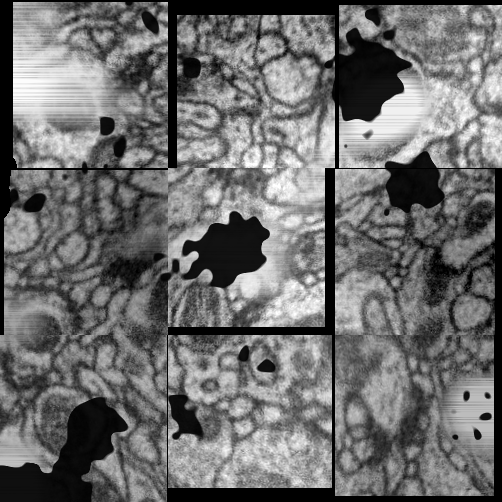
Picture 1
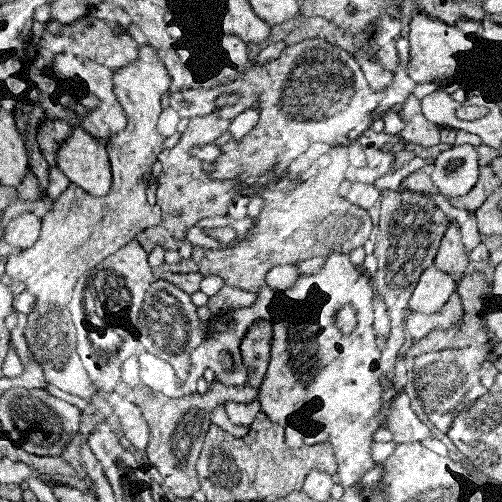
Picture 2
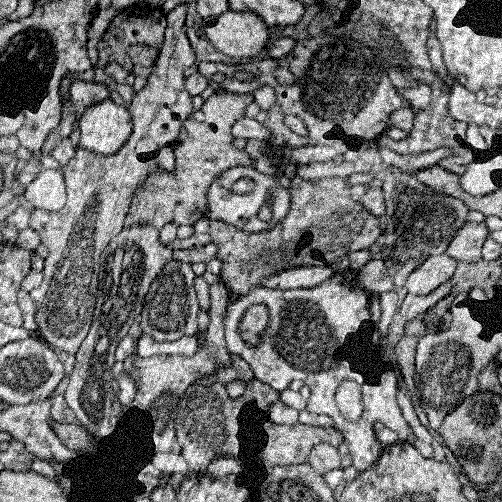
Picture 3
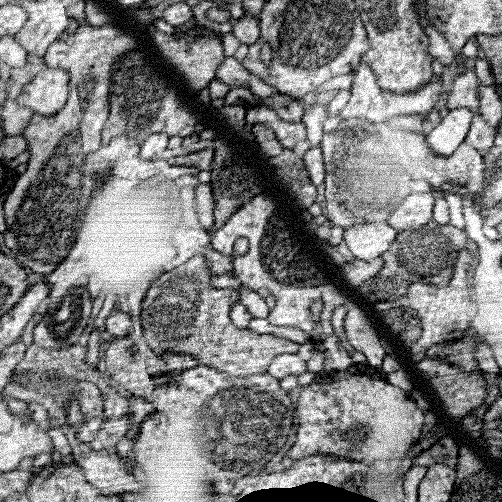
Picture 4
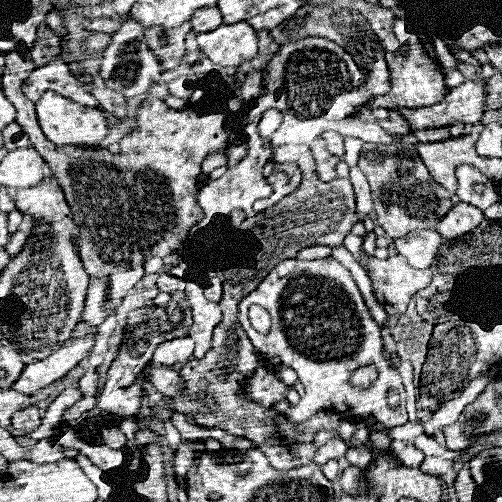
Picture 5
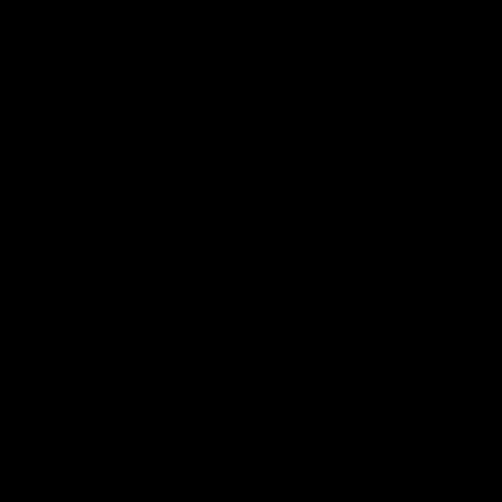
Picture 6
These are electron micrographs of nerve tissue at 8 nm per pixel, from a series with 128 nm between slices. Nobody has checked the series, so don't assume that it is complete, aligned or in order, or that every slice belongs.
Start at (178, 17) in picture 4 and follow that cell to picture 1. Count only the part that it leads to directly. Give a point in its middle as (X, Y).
(252, 162)

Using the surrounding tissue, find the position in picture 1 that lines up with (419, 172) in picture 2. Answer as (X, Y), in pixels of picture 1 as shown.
(452, 210)

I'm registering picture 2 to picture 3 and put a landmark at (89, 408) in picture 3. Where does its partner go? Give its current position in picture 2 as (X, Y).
(112, 450)

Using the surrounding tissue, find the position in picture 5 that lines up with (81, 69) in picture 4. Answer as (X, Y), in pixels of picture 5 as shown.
(57, 184)

